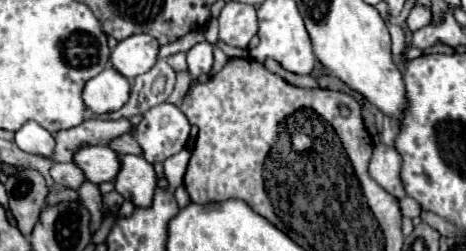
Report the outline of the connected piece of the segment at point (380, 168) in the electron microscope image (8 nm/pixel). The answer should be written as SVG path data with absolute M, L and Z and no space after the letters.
M383 142L375 144L369 164L369 176L395 198L405 196L405 186L401 182L401 164L401 154L393 146L385 146Z

